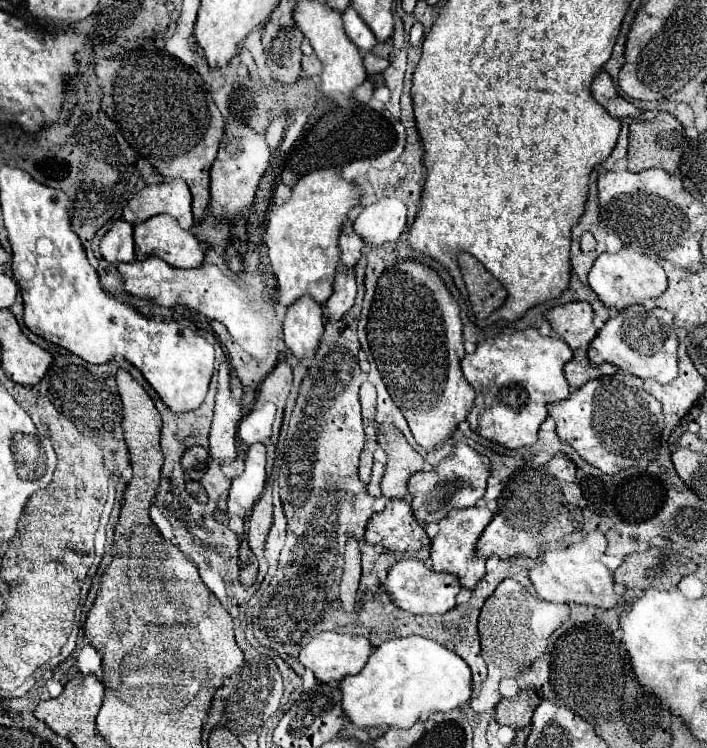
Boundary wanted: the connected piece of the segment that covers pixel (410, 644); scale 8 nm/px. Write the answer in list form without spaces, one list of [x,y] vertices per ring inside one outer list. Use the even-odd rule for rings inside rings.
[[[395,638],[373,650],[359,674],[339,682],[343,710],[359,728],[411,728],[419,718],[433,712],[449,712],[471,698],[469,666],[445,646],[419,638]]]

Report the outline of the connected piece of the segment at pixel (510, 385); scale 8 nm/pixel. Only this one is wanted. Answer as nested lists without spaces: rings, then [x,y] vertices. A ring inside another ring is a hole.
[[[535,328],[511,330],[481,340],[473,354],[461,360],[467,382],[475,388],[475,402],[467,414],[471,430],[505,448],[535,444],[547,404],[569,396],[563,366],[573,358],[571,348],[557,336],[541,336]]]

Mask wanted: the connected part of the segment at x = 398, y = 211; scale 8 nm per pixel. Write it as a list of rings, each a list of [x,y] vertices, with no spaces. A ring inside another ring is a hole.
[[[381,198],[363,212],[353,222],[353,230],[371,244],[395,242],[407,222],[407,206],[397,198]]]

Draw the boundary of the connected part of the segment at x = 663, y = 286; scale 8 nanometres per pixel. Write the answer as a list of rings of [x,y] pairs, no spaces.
[[[625,246],[615,254],[599,254],[589,272],[589,286],[605,306],[623,310],[633,304],[643,304],[649,298],[659,298],[667,290],[667,276],[661,264],[651,260],[647,254]]]

